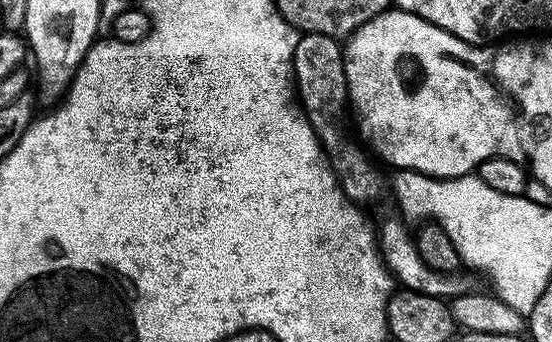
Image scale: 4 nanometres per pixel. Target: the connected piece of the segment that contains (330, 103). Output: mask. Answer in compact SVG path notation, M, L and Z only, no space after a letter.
M303 33L294 53L294 84L301 109L309 118L316 136L322 142L323 150L330 158L330 165L338 175L342 191L353 202L367 204L366 202L374 202L381 196L382 174L374 167L375 159L357 141L354 143L352 139L346 138L345 118L348 118L348 99L346 73L342 67L343 57L344 50L339 39L329 38L323 34Z

